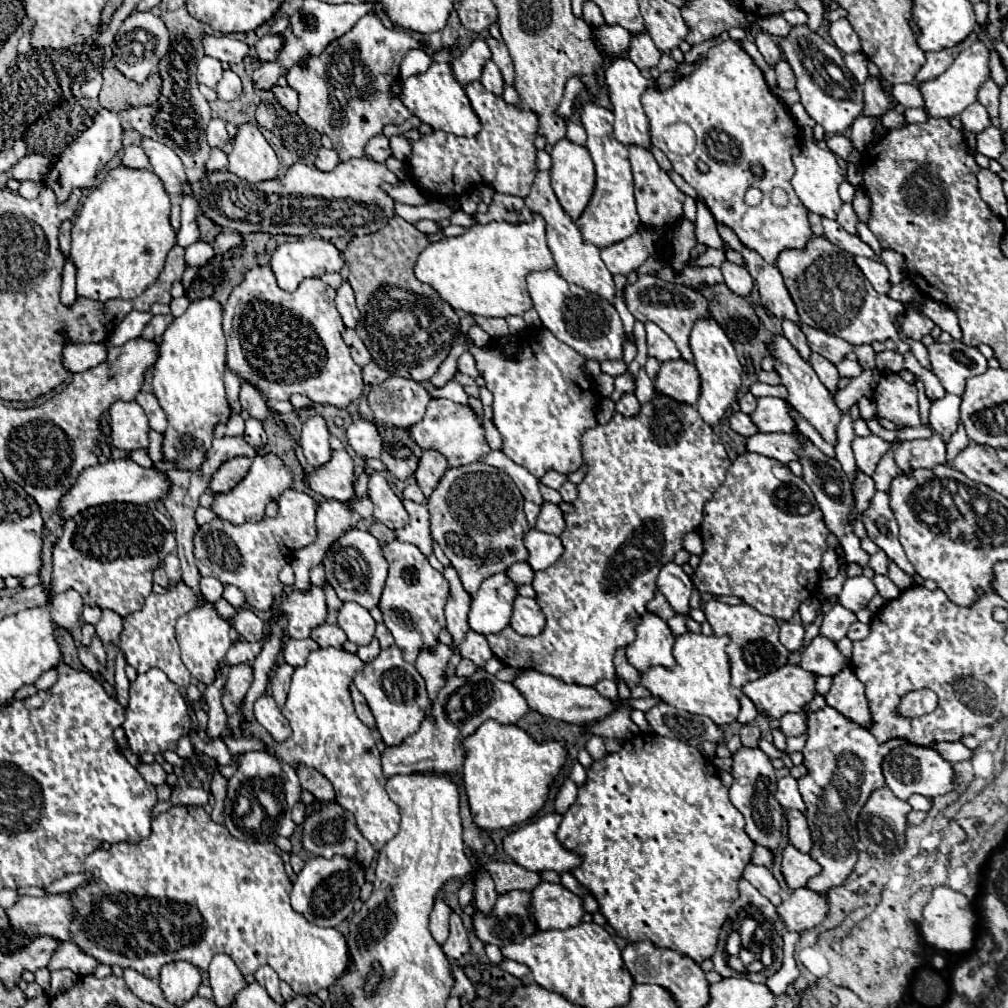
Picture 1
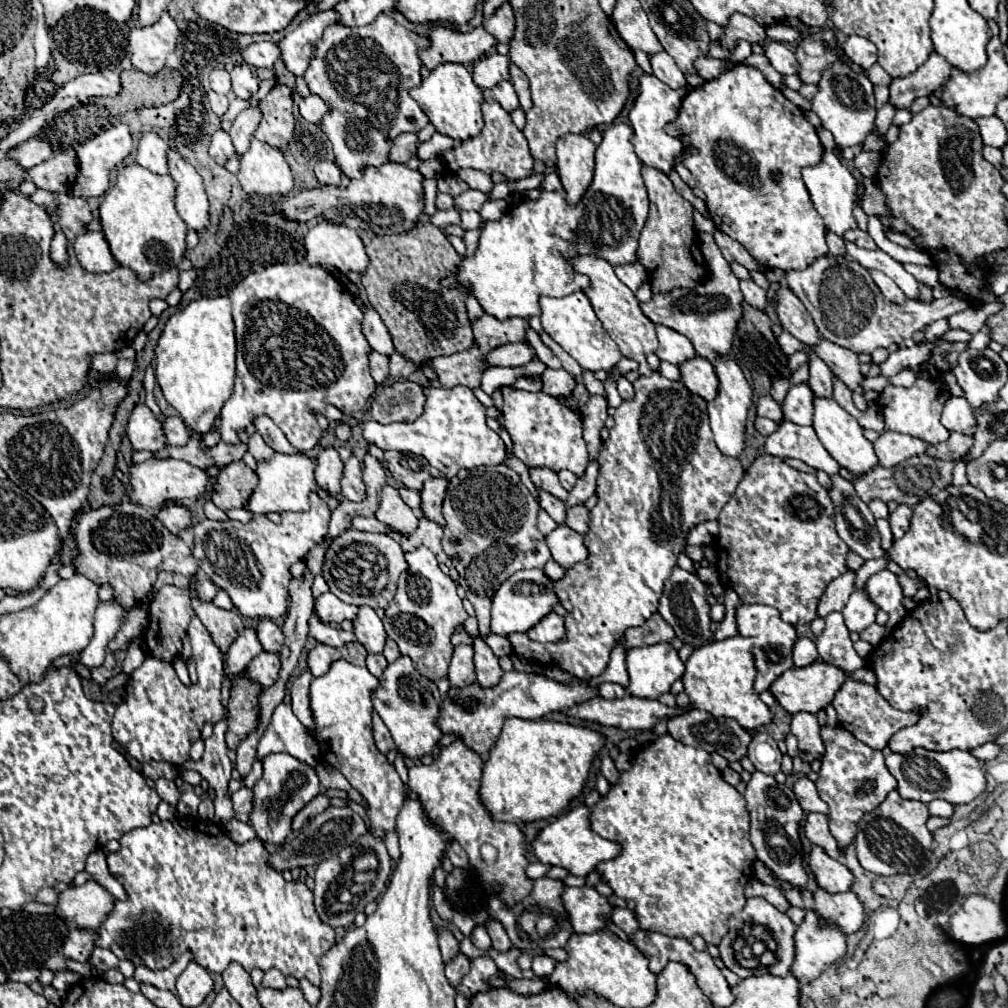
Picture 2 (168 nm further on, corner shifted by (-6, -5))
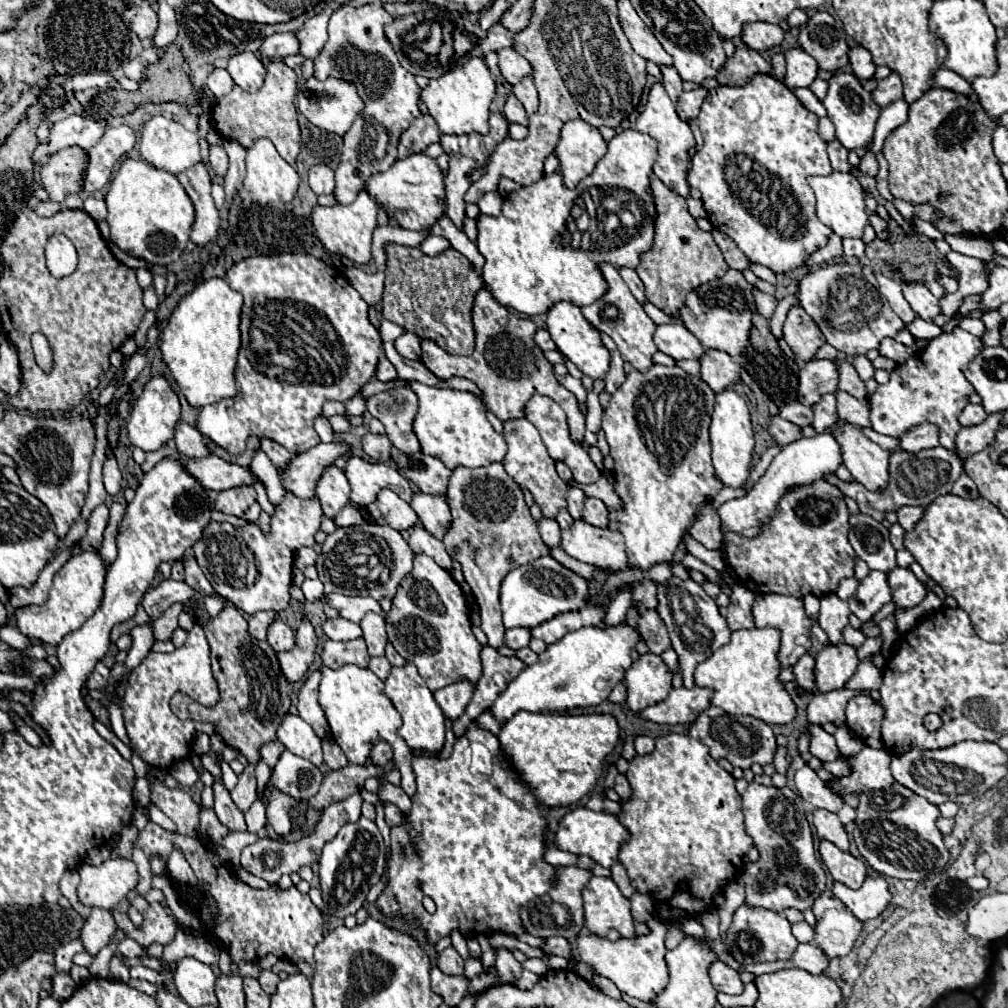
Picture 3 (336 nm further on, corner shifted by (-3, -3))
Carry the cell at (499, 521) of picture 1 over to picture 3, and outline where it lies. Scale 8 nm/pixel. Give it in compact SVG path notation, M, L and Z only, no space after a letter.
M490 463L486 467L476 467L476 469L468 469L468 467L454 469L450 483L448 483L446 501L452 511L452 525L450 525L448 533L444 535L446 551L454 561L458 561L462 565L464 577L466 577L468 585L472 587L472 593L480 607L482 629L488 635L488 645L494 649L500 649L504 645L504 631L506 631L502 625L502 611L500 611L500 601L498 601L502 579L512 569L526 565L538 557L544 557L550 551L548 551L548 547L544 547L544 543L540 539L536 521L532 519L532 515L524 503L524 495L520 491L520 487L516 487L516 483L512 483L512 479L508 479L508 473L504 471L502 463Z

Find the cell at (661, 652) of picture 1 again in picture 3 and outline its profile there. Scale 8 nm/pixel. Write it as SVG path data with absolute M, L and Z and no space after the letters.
M646 653L626 673L624 679L628 687L628 707L632 713L640 715L646 707L664 701L672 689L672 669L654 655Z

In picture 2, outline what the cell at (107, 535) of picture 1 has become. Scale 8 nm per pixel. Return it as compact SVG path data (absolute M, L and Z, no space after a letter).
M131 501L85 511L77 519L73 535L73 571L89 577L99 587L111 585L113 601L119 603L125 611L131 611L147 597L155 585L159 571L193 577L199 569L197 561L191 555L191 549L183 543L183 539L171 533L153 513Z

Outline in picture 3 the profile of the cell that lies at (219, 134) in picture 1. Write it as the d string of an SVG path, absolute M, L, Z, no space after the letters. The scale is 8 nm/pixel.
M220 145L210 147L210 167L214 169L214 173L218 177L226 175L226 171L228 171L228 155L226 155L224 147L220 147Z

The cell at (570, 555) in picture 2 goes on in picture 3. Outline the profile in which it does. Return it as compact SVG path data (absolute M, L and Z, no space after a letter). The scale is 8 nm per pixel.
M574 521L568 531L562 531L560 547L574 559L592 563L604 571L618 571L630 565L624 537L610 527L594 527L586 521Z

